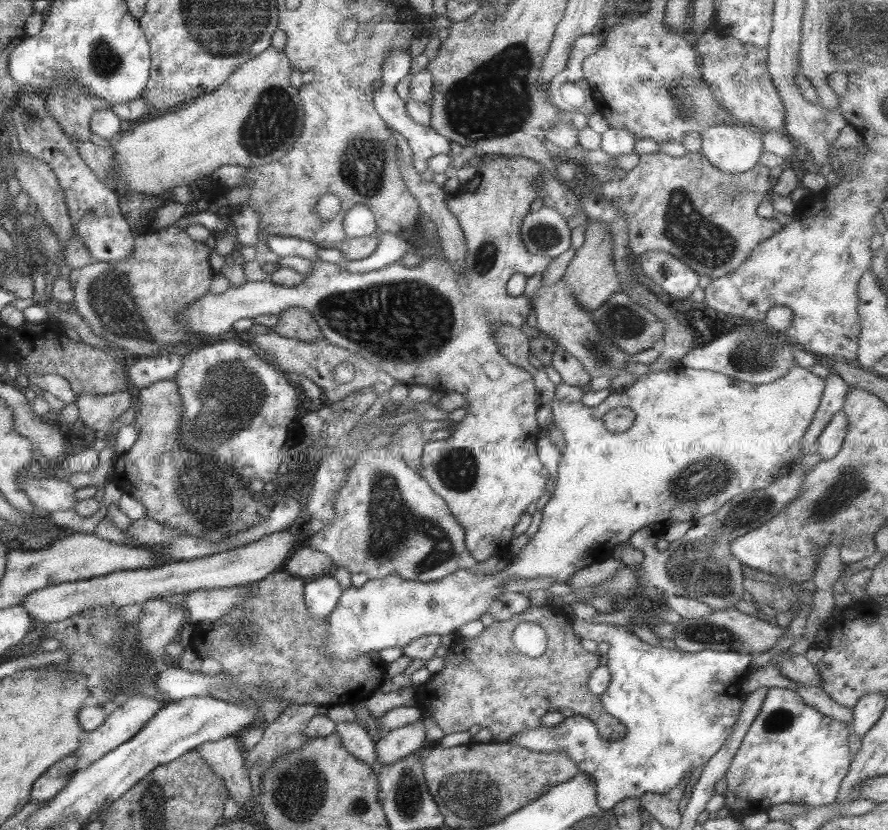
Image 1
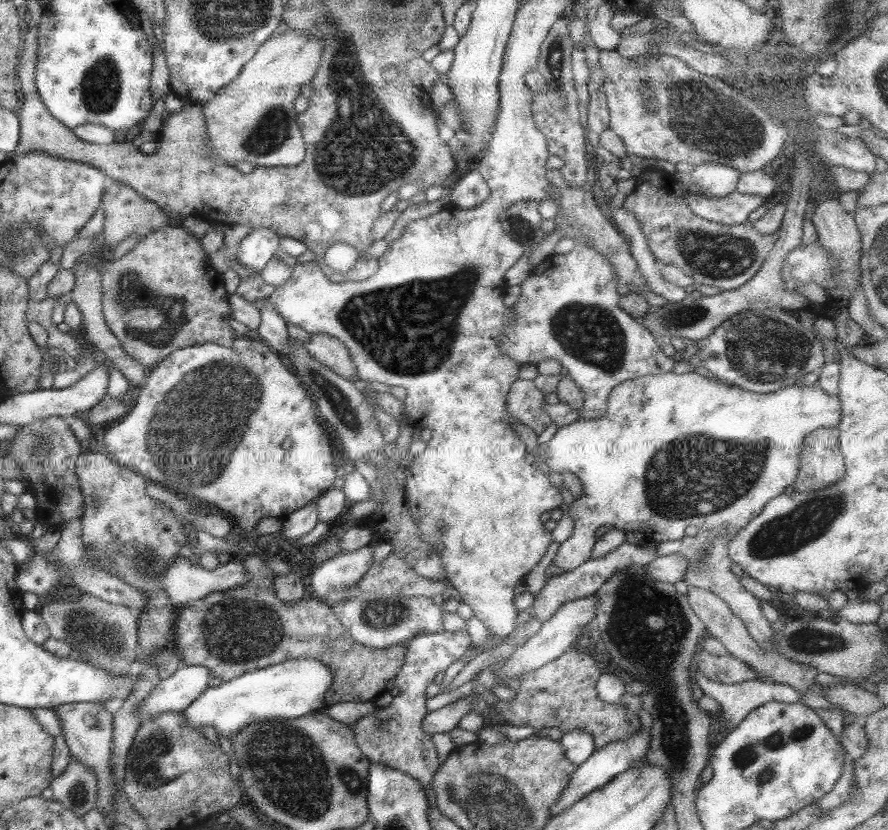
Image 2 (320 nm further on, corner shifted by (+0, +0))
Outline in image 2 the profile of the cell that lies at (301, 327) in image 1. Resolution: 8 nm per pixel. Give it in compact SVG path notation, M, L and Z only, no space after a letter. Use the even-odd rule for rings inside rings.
M311 334L310 339L302 345L317 362L337 376L350 381L358 380L348 348L340 340L325 334Z

